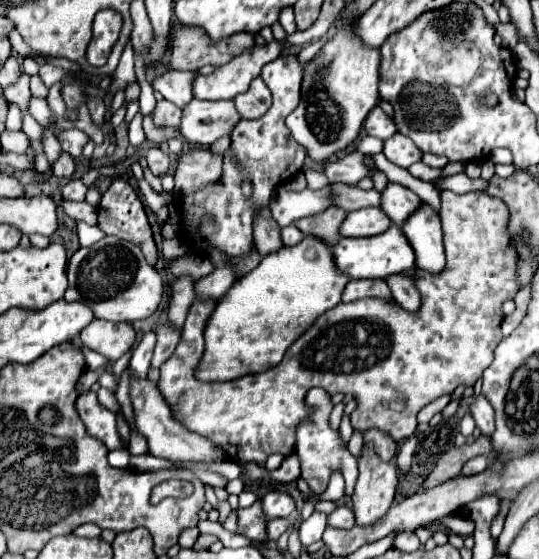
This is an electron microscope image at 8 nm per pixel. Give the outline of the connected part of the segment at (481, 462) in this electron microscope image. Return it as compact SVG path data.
M475 457L475 459L471 459L469 463L465 463L465 467L463 467L461 473L465 473L465 475L475 475L475 473L485 471L487 465L489 465L489 457Z

